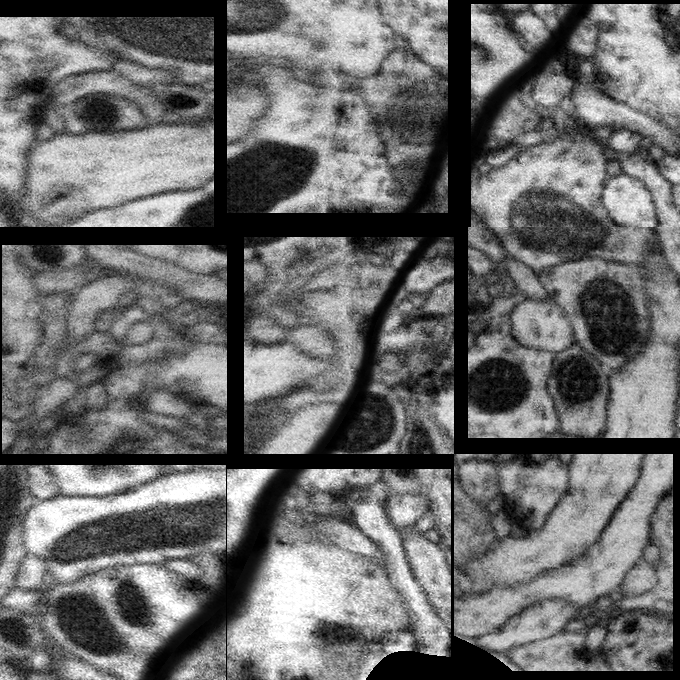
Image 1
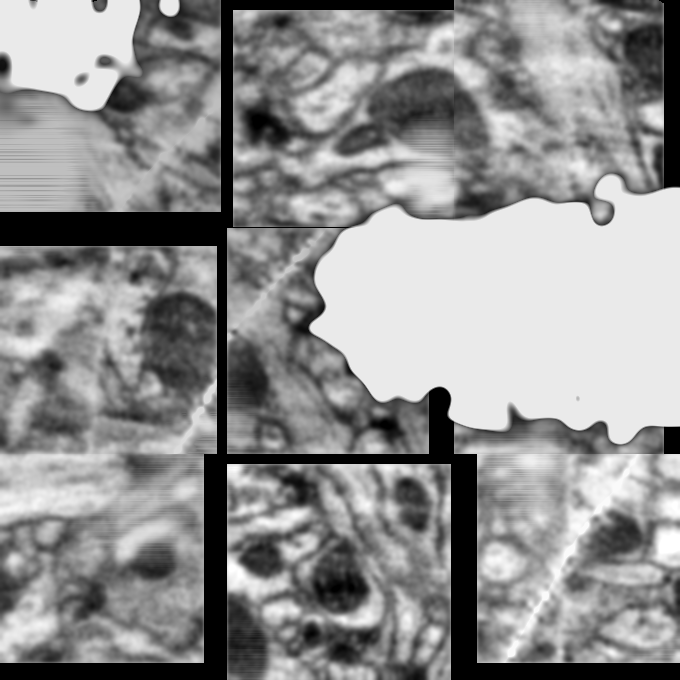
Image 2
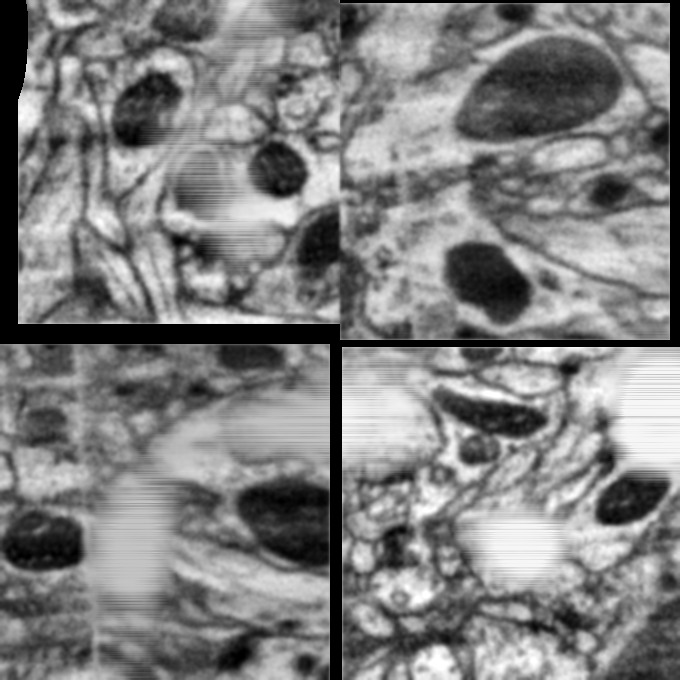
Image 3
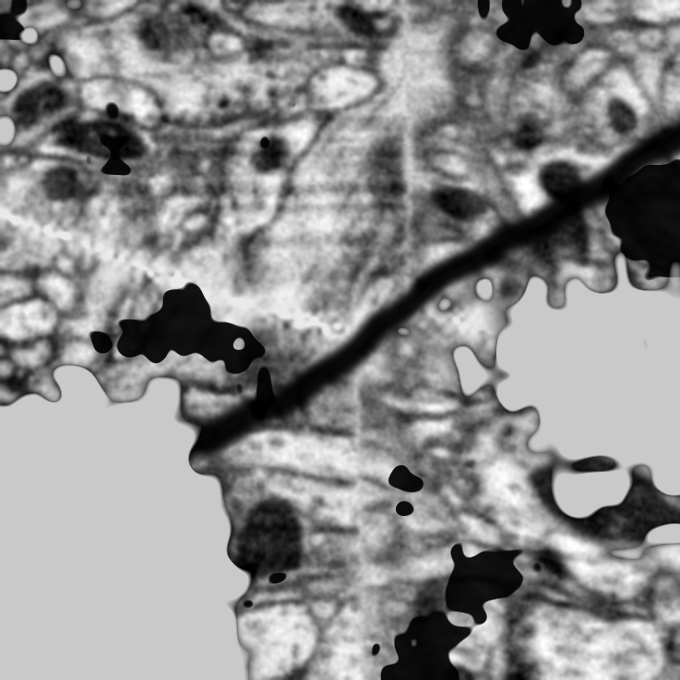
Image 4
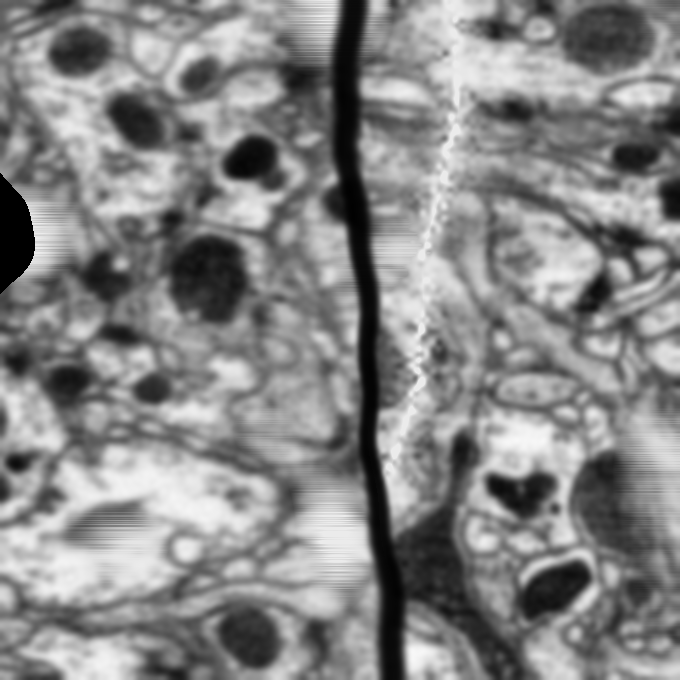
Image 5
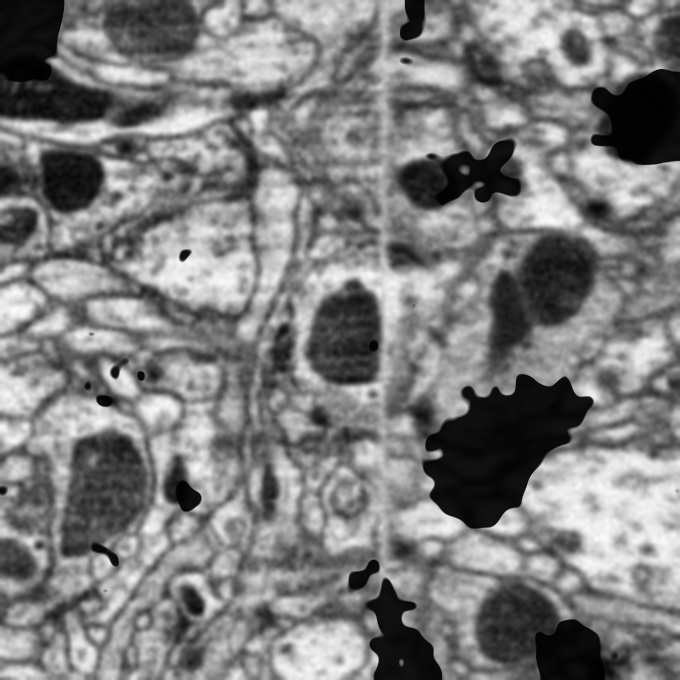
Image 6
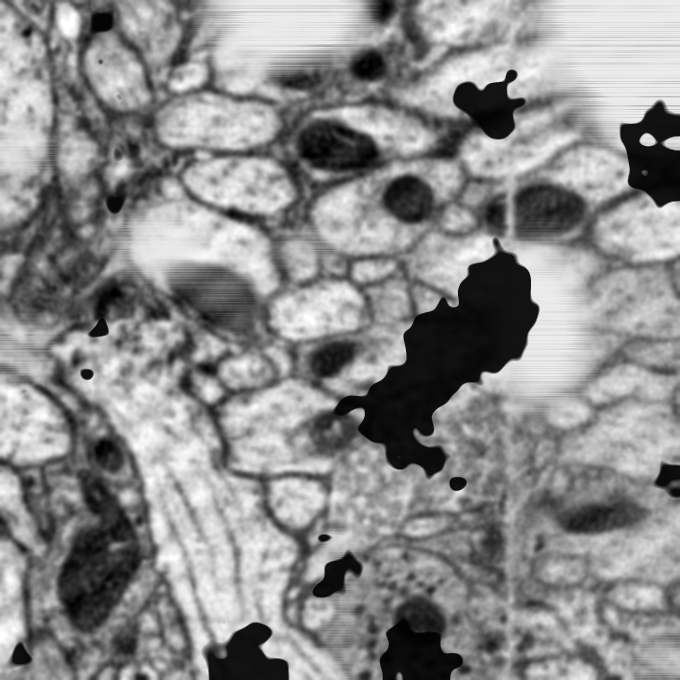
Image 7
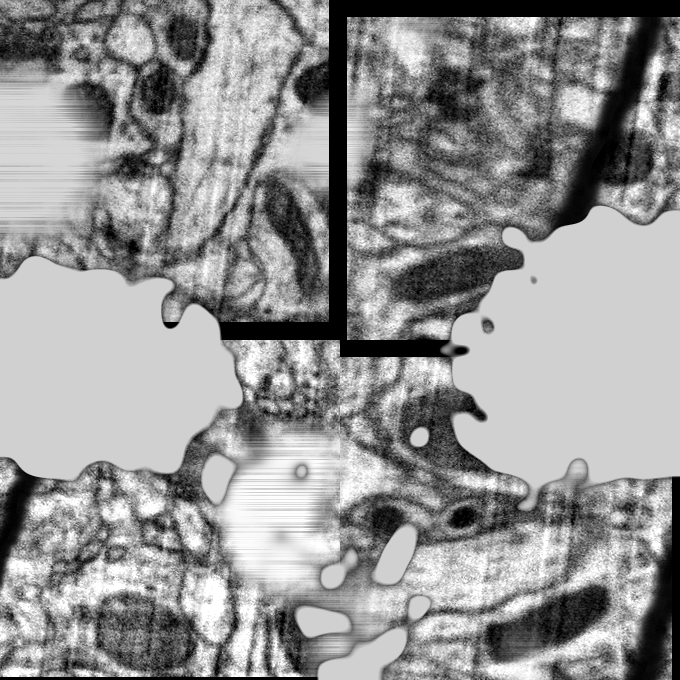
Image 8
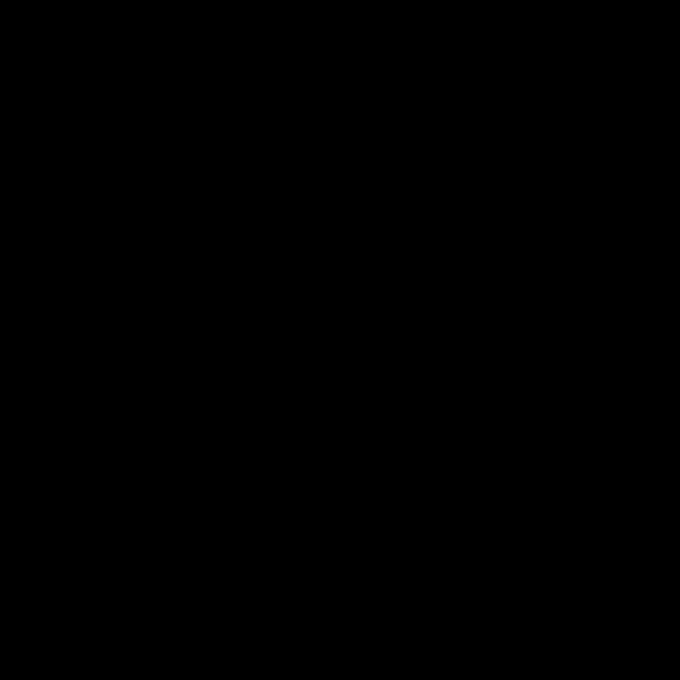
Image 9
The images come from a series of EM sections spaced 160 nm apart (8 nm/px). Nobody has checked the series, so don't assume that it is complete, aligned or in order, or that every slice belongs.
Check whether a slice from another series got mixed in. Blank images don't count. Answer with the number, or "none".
7

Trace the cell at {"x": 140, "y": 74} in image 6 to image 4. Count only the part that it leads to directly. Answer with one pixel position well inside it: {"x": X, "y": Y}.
{"x": 113, "y": 97}

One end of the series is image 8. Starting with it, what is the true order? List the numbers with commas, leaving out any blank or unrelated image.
8, 1, 3, 2, 4, 5, 6

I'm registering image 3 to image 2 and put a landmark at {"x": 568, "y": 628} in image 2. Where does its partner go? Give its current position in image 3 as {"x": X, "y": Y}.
{"x": 87, "y": 638}

